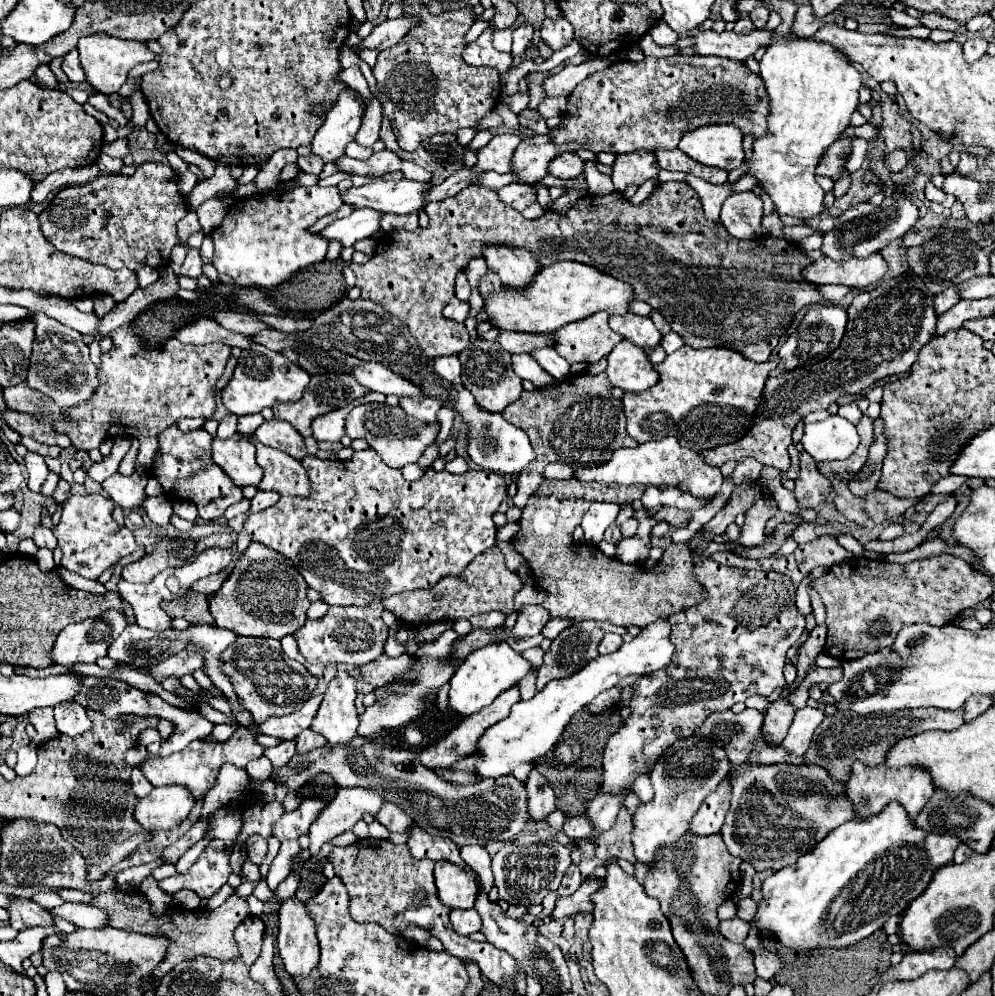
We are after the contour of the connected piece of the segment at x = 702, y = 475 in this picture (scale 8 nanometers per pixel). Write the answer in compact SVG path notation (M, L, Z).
M667 436L659 442L641 444L637 448L619 448L617 452L613 452L613 458L607 464L601 464L595 468L577 466L573 470L573 476L579 482L599 482L603 486L609 486L609 484L677 486L683 482L689 486L689 492L697 498L713 498L723 484L723 476L721 476L719 468L705 464L697 452L679 446L679 442L673 436Z

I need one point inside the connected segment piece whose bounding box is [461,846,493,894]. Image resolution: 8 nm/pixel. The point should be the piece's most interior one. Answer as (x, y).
(477, 859)

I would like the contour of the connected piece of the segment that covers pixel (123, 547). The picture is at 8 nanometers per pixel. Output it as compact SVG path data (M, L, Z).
M71 496L63 504L61 520L53 528L53 534L59 542L59 548L63 552L61 566L81 574L83 578L97 580L109 566L119 562L121 558L129 556L137 544L133 538L133 532L127 526L119 526L111 512L113 512L115 502L105 498L105 496Z

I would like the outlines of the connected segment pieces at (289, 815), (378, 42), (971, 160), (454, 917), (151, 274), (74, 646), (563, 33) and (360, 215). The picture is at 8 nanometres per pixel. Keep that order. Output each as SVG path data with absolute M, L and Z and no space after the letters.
M303 798L301 806L295 812L285 812L281 816L281 820L277 820L277 824L273 824L273 838L277 838L279 842L283 840L291 840L291 838L299 838L303 834L307 834L309 826L313 824L313 820L319 816L319 812L325 808L323 800L319 798Z
M395 18L395 20L385 20L379 26L373 28L373 32L361 40L359 46L355 46L353 50L359 54L361 50L385 50L391 48L393 44L397 44L397 40L401 40L405 36L405 32L409 32L409 28L413 28L417 24L415 18Z
M961 154L961 162L959 162L959 166L957 166L957 170L961 172L961 174L965 174L965 176L969 176L969 174L973 174L975 170L977 170L977 156L971 156L971 154Z
M451 908L451 924L453 924L453 930L461 936L469 936L473 932L479 932L481 930L481 916L477 914L475 908Z
M141 268L137 272L137 288L147 288L149 284L153 284L159 278L155 268Z
M109 610L109 612L103 612L103 616L99 618L89 618L79 624L65 626L59 632L55 646L51 650L53 664L61 664L61 666L73 666L73 664L83 664L83 662L93 664L97 658L107 656L107 648L113 642L113 636L119 636L125 630L125 626L127 626L127 616L117 610Z
M545 18L541 24L541 38L553 48L561 50L573 40L573 26L563 18Z
M359 208L353 210L351 216L331 222L319 234L325 236L325 240L337 240L341 246L353 246L357 240L369 238L375 230L379 230L379 218L381 212Z

